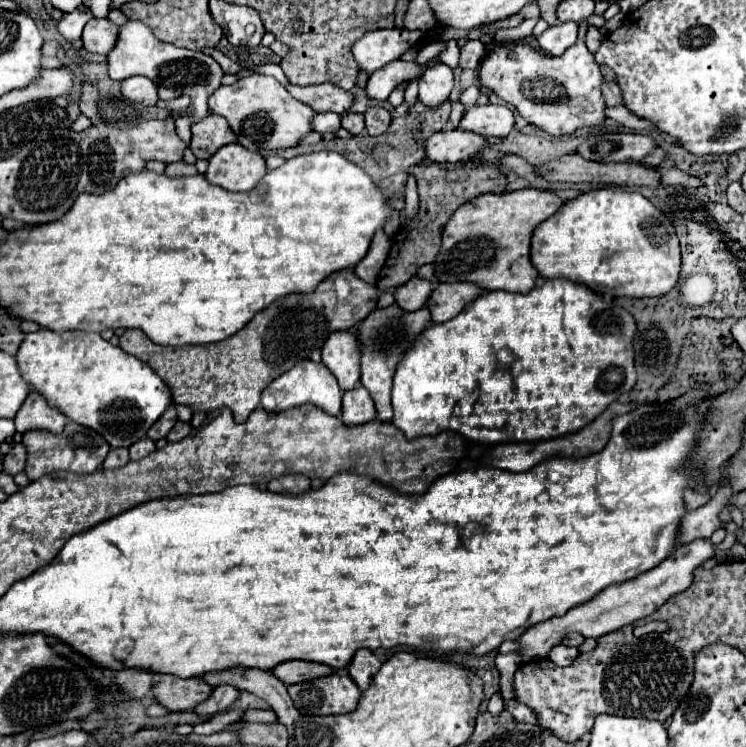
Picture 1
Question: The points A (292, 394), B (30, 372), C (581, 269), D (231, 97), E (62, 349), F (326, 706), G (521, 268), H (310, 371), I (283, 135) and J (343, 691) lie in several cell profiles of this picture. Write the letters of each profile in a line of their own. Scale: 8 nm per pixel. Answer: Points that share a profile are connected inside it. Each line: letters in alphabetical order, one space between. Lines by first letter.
A H
B E
C
D I
F J
G

